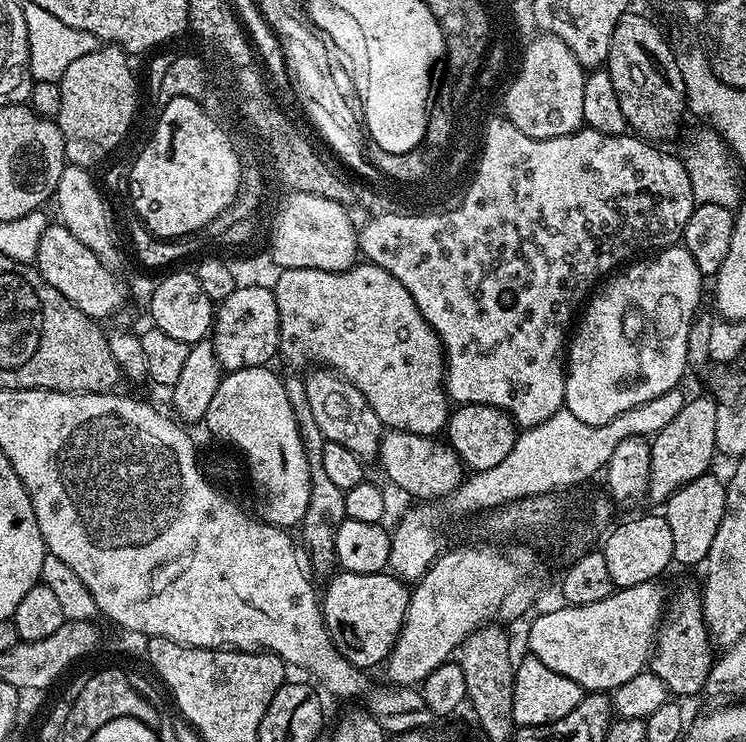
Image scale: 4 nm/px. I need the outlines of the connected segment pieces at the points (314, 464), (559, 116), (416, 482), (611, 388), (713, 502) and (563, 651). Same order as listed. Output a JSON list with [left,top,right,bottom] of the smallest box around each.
[[284,376,346,568],[504,40,587,138],[378,431,466,502],[564,246,702,426],[662,474,726,564],[527,581,666,693]]

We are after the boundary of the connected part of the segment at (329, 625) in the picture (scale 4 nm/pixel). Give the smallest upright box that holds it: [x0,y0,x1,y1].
[322,570,409,670]

